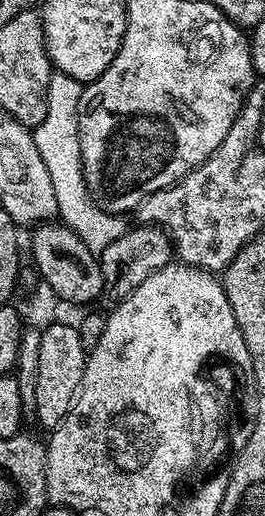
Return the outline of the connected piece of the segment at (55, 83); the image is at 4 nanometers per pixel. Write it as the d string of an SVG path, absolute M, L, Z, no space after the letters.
M52 72L47 94L45 120L33 129L34 144L45 162L56 194L58 218L71 227L85 247L97 257L127 230L124 218L100 209L88 192L84 181L83 162L80 161L79 101L83 85L67 74Z

